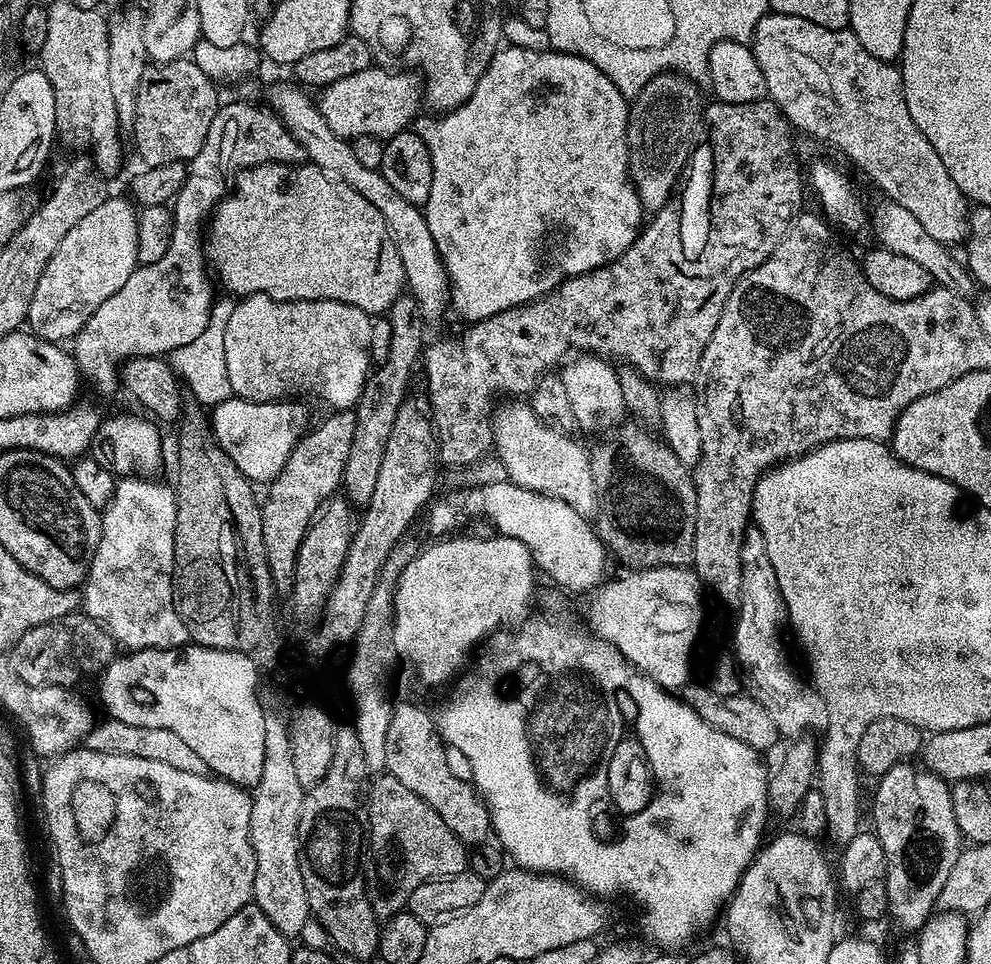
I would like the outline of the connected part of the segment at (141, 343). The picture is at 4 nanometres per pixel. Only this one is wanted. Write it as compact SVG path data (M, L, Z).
M225 103L218 109L214 122L210 122L206 142L202 142L202 150L188 164L186 182L171 205L172 237L166 254L158 262L137 266L126 278L126 286L118 294L110 294L71 341L70 355L81 377L96 384L100 392L112 392L118 388L120 369L129 356L171 354L178 346L194 342L206 330L214 307L213 281L206 263L206 225L216 205L230 191L230 176L228 180L223 164L243 170L269 162L299 166L305 160L302 146L267 107Z

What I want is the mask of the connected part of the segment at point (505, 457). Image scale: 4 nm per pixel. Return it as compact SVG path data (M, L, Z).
M516 402L514 406L501 405L492 420L493 449L504 463L507 479L513 484L541 492L543 496L553 496L566 502L578 514L591 517L598 508L598 497L592 462L589 453L561 429L547 425L533 412L531 405Z

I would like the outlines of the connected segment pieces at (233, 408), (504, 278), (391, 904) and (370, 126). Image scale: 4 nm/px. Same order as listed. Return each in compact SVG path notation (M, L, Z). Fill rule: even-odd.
M229 398L215 405L211 412L211 435L222 450L230 454L244 477L253 482L275 480L276 475L286 466L294 446L309 427L308 408L304 402L254 402Z
M504 46L494 54L490 66L486 66L482 78L478 78L474 94L470 94L470 98L462 102L462 106L435 118L424 114L415 121L414 130L420 135L422 142L426 142L434 170L434 178L430 182L430 198L422 205L422 211L448 272L451 307L453 304L457 314L468 320L464 322L485 320L519 304L539 300L541 296L554 291L568 277L582 276L593 272L595 268L604 267L611 260L617 260L641 235L640 223L646 217L646 209L640 205L636 187L632 184L632 175L628 172L629 111L629 101L620 93L618 86L614 86L614 82L610 82L610 78L606 78L606 74L602 74L602 70L598 70L598 66L594 66L586 58L571 56L569 52L539 52Z
M380 775L366 792L370 860L372 856L372 872L370 868L366 883L374 914L387 918L407 909L410 894L422 882L468 871L469 849L414 790L402 786L398 778Z
M373 66L358 74L350 74L350 78L327 84L319 93L318 103L330 130L349 142L359 136L376 136L385 141L405 131L421 115L424 86L415 71L400 71L404 72L387 72Z

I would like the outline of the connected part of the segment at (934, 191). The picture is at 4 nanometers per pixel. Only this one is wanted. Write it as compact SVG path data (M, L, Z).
M769 11L758 22L751 50L756 55L758 66L762 66L762 78L766 78L768 96L784 111L785 118L797 133L805 132L808 136L817 136L818 139L833 144L842 155L849 156L885 192L883 195L887 199L910 210L910 214L914 214L914 218L918 218L918 222L929 232L930 238L934 238L939 244L953 246L952 244L958 243L959 240L961 243L967 237L970 208L966 203L966 197L958 190L954 178L950 178L950 170L946 170L946 166L942 166L942 158L938 158L938 150L934 150L934 146L930 146L930 142L926 142L926 134L922 134L922 130L918 130L918 126L914 126L914 118L910 118L910 109L906 106L906 94L902 86L900 70L895 63L879 60L874 58L874 54L868 54L862 46L862 42L858 42L858 38L848 28L839 28L835 32L826 26L806 22L806 18L794 18L794 14L773 11Z

